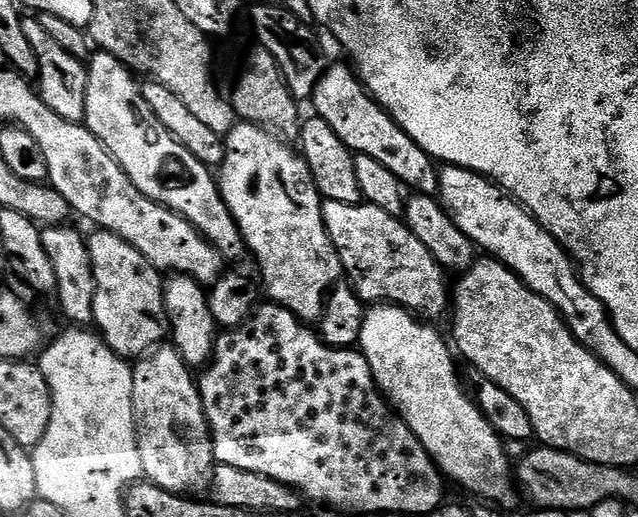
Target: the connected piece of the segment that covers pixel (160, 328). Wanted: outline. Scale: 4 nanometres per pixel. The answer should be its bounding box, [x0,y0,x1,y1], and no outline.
[86,228,168,359]

